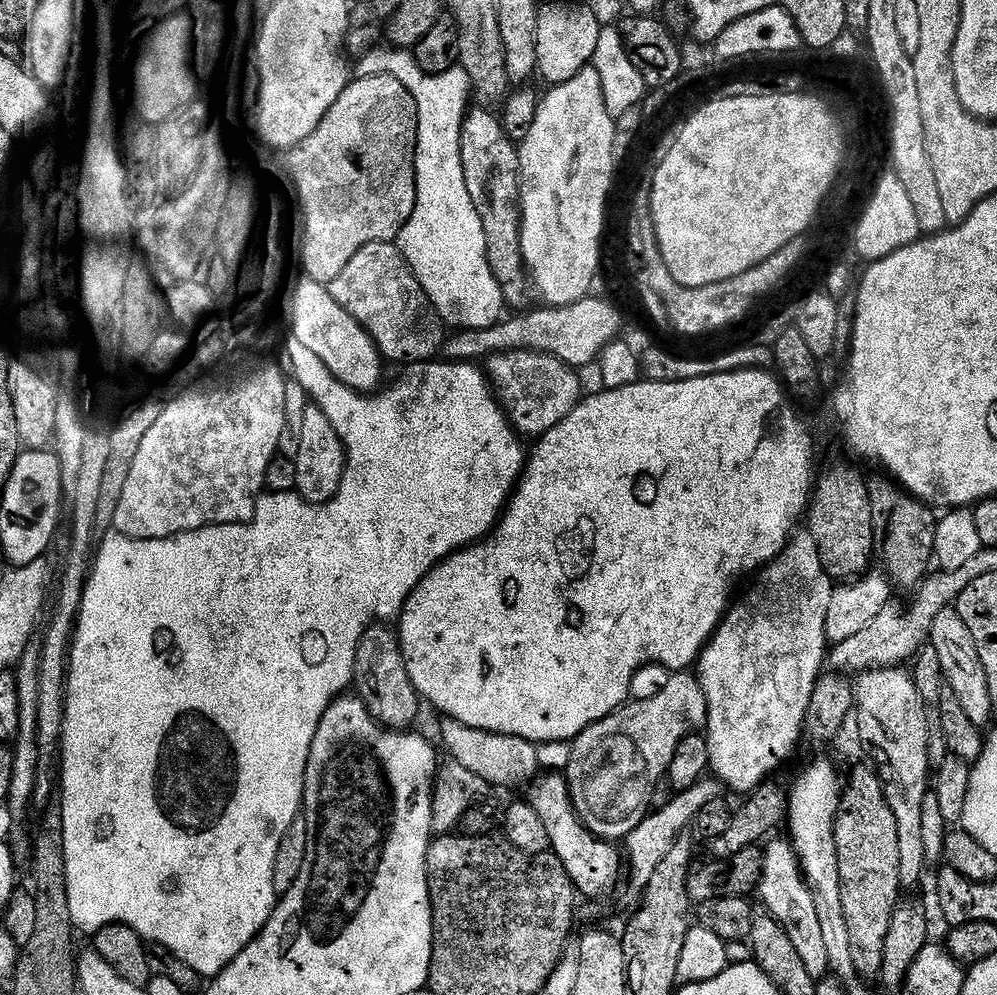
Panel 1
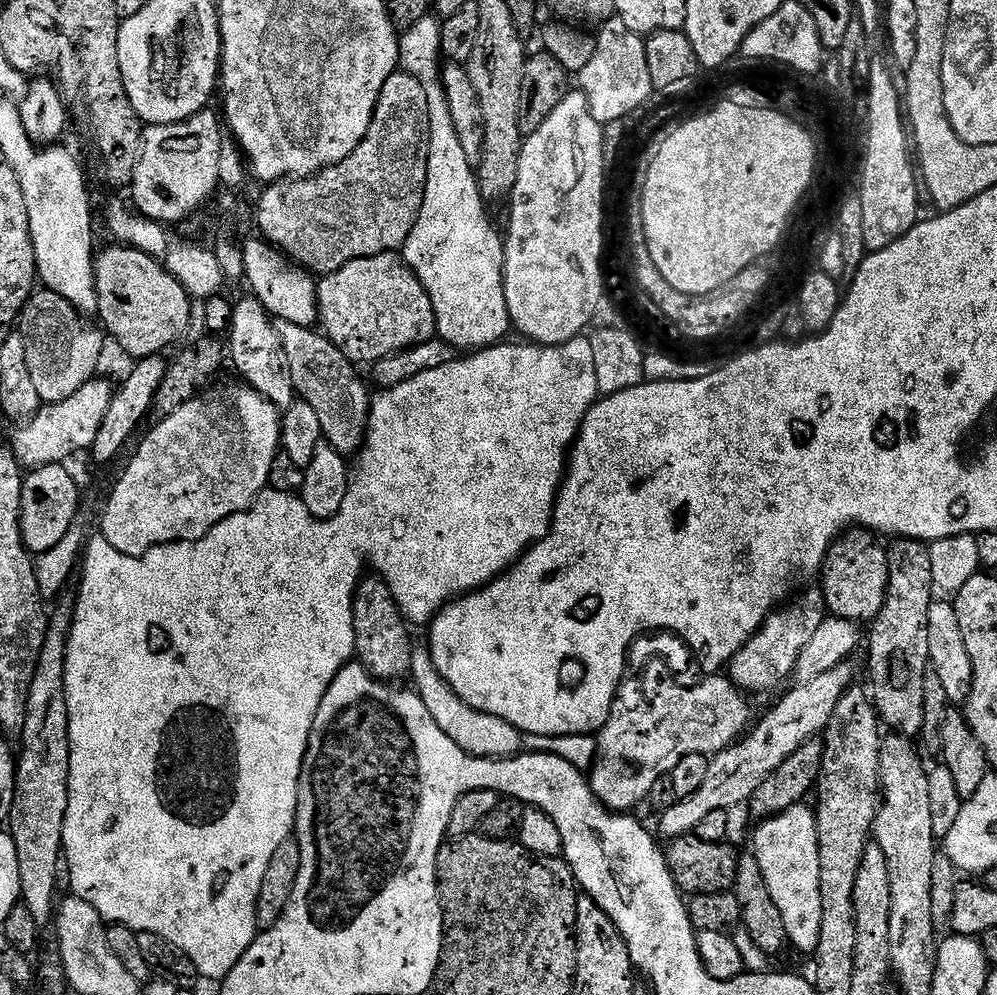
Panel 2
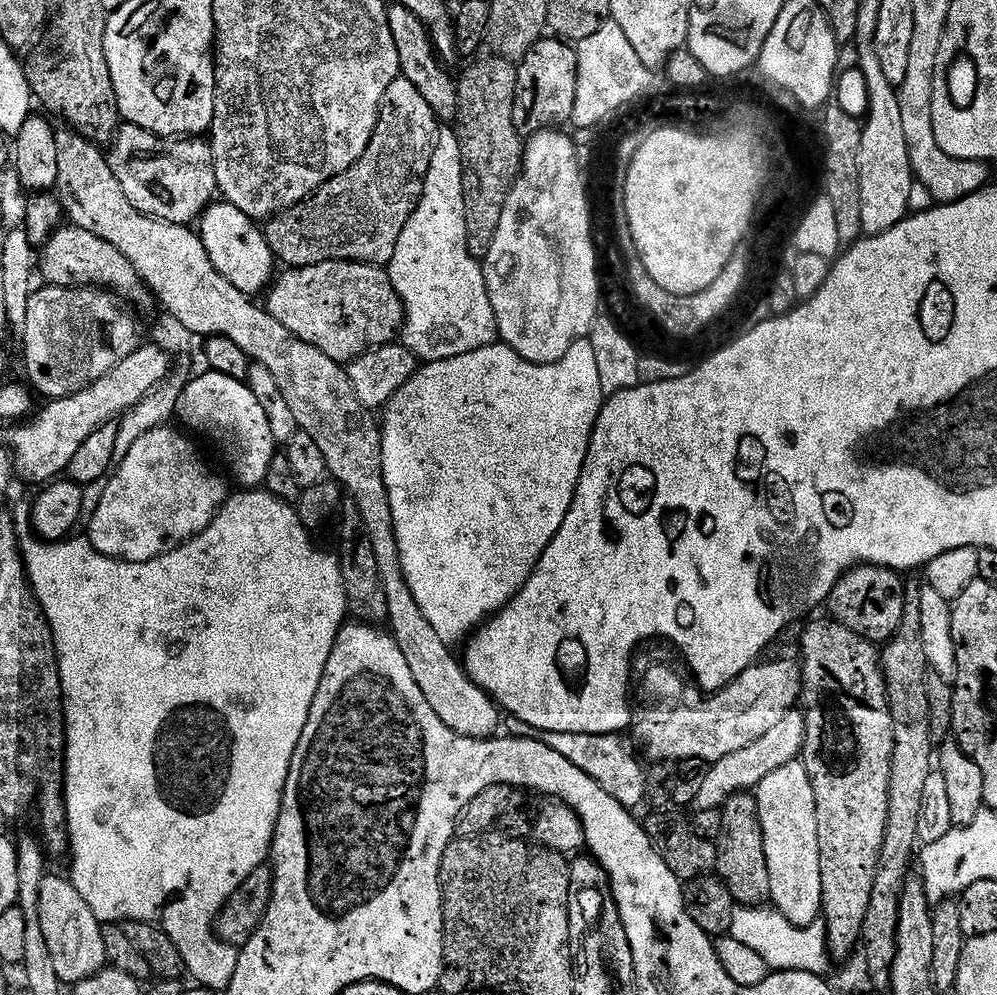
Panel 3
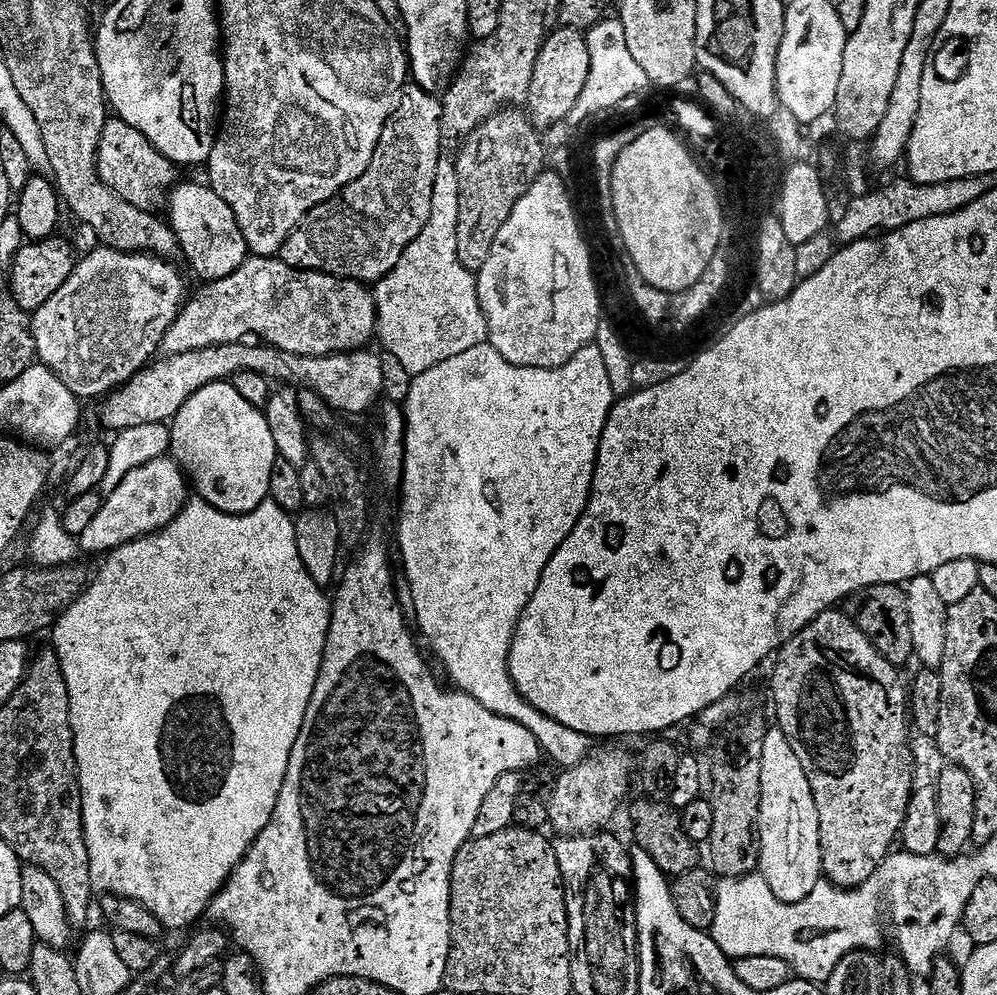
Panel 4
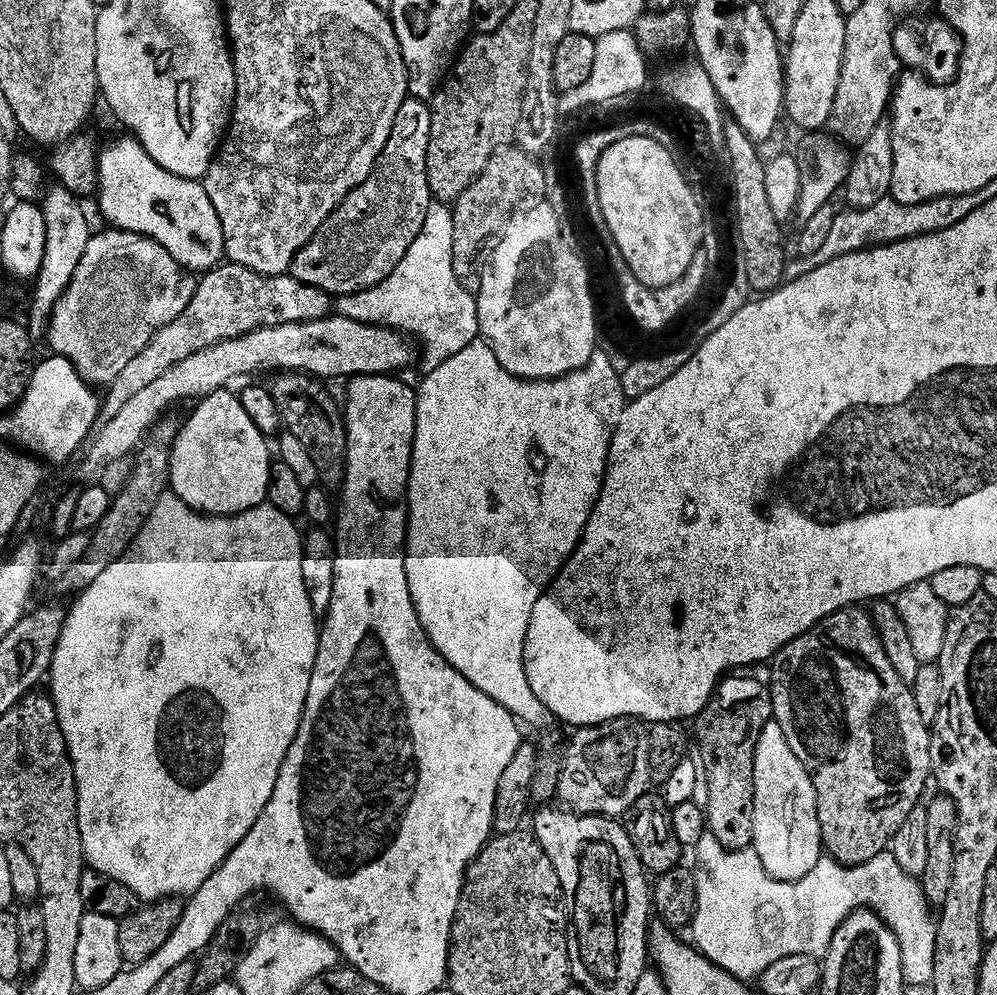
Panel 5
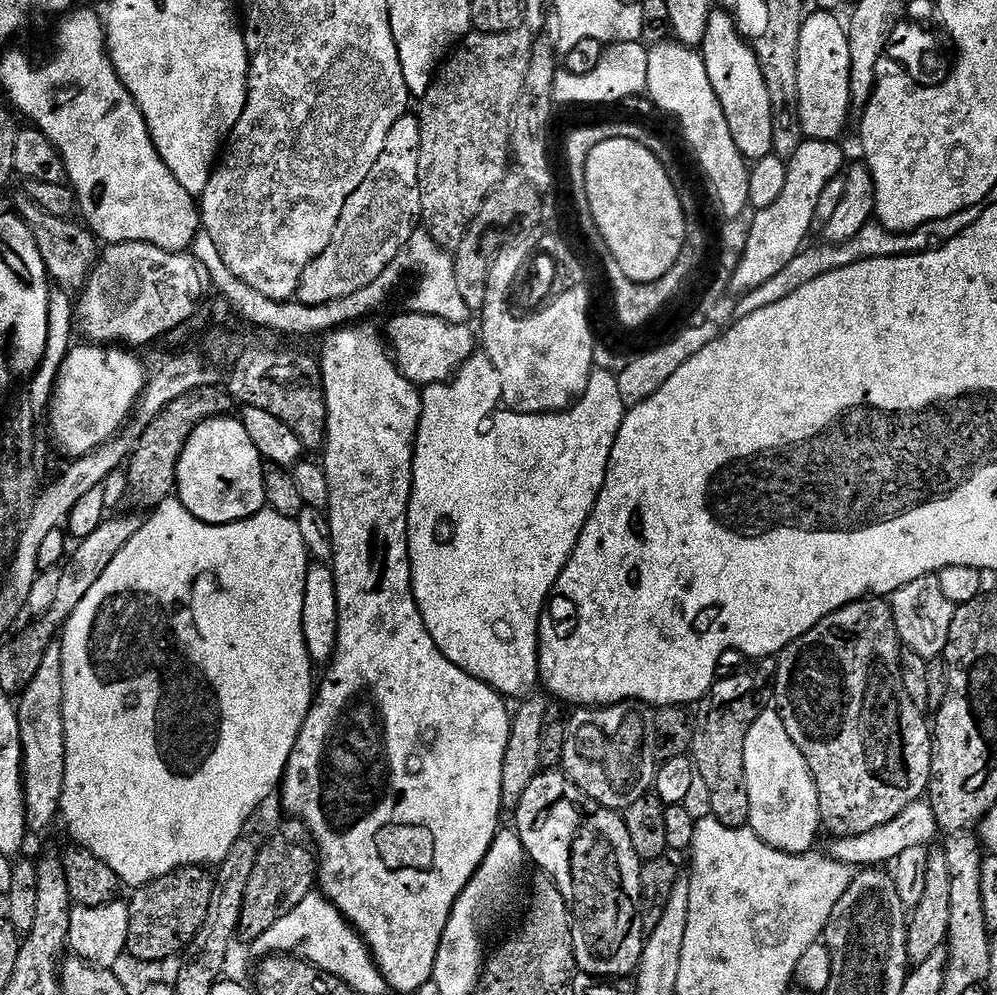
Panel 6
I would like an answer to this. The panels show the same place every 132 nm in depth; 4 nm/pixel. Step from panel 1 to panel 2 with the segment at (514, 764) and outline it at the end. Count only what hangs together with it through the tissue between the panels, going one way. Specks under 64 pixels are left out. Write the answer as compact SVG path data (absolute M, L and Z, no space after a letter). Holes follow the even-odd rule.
M416 646L412 649L412 671L410 673L411 687L416 695L426 702L426 710L430 710L430 718L438 722L442 734L448 735L462 750L466 750L472 756L485 756L495 760L504 760L508 756L517 755L524 748L524 736L517 728L510 726L502 718L494 714L486 714L482 710L474 710L454 694L454 690L440 677L434 666L432 656L427 647Z

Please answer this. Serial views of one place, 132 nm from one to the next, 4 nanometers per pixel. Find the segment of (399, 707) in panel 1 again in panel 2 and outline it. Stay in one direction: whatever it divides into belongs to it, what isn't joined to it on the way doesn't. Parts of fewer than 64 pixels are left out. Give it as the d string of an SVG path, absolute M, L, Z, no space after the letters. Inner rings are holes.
M365 575L356 588L354 610L354 634L356 635L355 659L375 680L400 682L412 671L414 641L408 637L410 625L392 601L390 586L379 576Z

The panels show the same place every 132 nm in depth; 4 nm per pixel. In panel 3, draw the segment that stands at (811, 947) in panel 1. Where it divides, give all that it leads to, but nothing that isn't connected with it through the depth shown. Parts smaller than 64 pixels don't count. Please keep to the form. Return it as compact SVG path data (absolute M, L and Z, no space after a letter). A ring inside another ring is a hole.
M794 759L762 778L754 795L770 866L771 903L794 926L805 928L815 924L822 916L822 866L812 776L799 759Z

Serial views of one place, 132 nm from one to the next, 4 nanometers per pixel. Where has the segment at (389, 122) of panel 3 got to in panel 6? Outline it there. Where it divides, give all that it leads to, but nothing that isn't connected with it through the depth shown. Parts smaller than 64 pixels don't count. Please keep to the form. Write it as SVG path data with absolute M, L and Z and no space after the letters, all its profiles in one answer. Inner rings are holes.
M405 114L402 118L398 118L398 122L394 122L394 127L390 130L390 135L387 136L386 138L386 146L382 146L382 154L378 158L378 162L374 162L374 170L370 170L370 174L366 174L366 182L362 182L362 186L358 186L358 190L354 190L354 194L350 194L350 198L346 198L346 206L342 206L342 218L338 218L338 226L334 226L334 238L330 238L330 246L326 246L326 250L322 250L322 254L318 256L306 268L306 274L302 274L302 282L298 286L298 290L296 291L295 294L295 299L299 301L301 304L305 304L306 306L322 306L326 302L334 302L338 298L346 298L350 294L355 294L358 290L362 290L366 286L370 286L374 281L380 277L381 274L384 273L384 271L390 267L393 267L397 262L395 261L396 259L399 258L401 259L402 253L407 249L408 243L410 242L410 238L418 229L421 227L422 224L422 217L420 215L420 211L422 210L422 194L420 193L420 179L418 178L418 158L420 157L420 122L419 119L415 115L412 114Z

